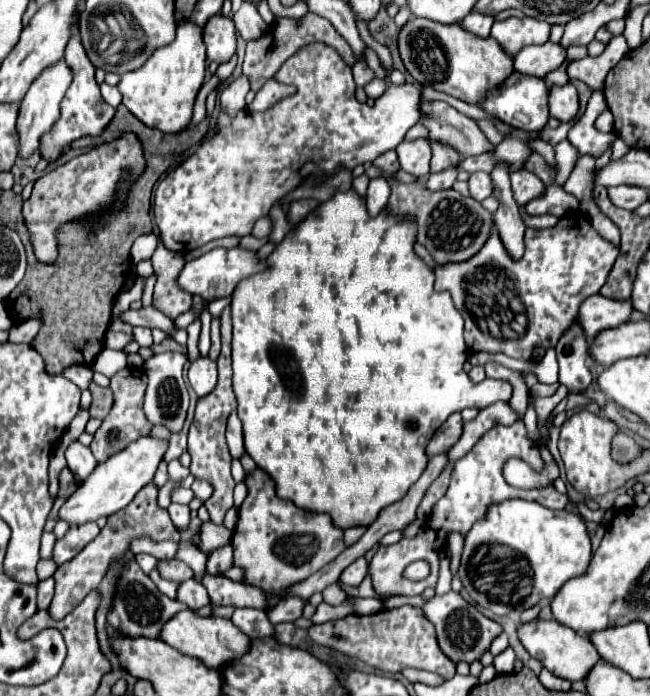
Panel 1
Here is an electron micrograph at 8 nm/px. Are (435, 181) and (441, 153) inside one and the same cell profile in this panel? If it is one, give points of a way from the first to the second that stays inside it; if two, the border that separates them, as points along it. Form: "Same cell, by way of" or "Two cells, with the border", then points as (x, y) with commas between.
Two cells, with the border (431, 173), (441, 172), (442, 170), (446, 170), (446, 168), (449, 168), (450, 166), (459, 165)

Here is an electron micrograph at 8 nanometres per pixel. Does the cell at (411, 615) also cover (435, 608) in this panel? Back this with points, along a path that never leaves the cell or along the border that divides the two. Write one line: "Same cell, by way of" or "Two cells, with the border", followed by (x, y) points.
Two cells, with the border (421, 607), (426, 618), (429, 618), (430, 622), (433, 622), (436, 627), (438, 644), (442, 647), (442, 652), (445, 652), (448, 658), (457, 663)

